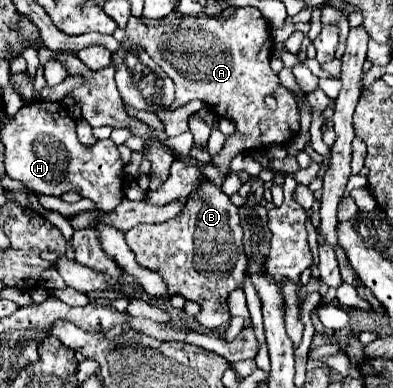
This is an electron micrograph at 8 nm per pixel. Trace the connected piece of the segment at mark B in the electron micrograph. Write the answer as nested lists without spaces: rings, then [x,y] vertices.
[[[207,183],[203,189],[191,193],[189,203],[177,217],[159,225],[137,225],[125,233],[125,239],[143,267],[163,275],[171,295],[183,295],[201,305],[201,311],[195,315],[201,329],[227,329],[231,319],[227,295],[233,289],[243,287],[247,257],[241,243],[243,227],[239,211],[217,185]]]

